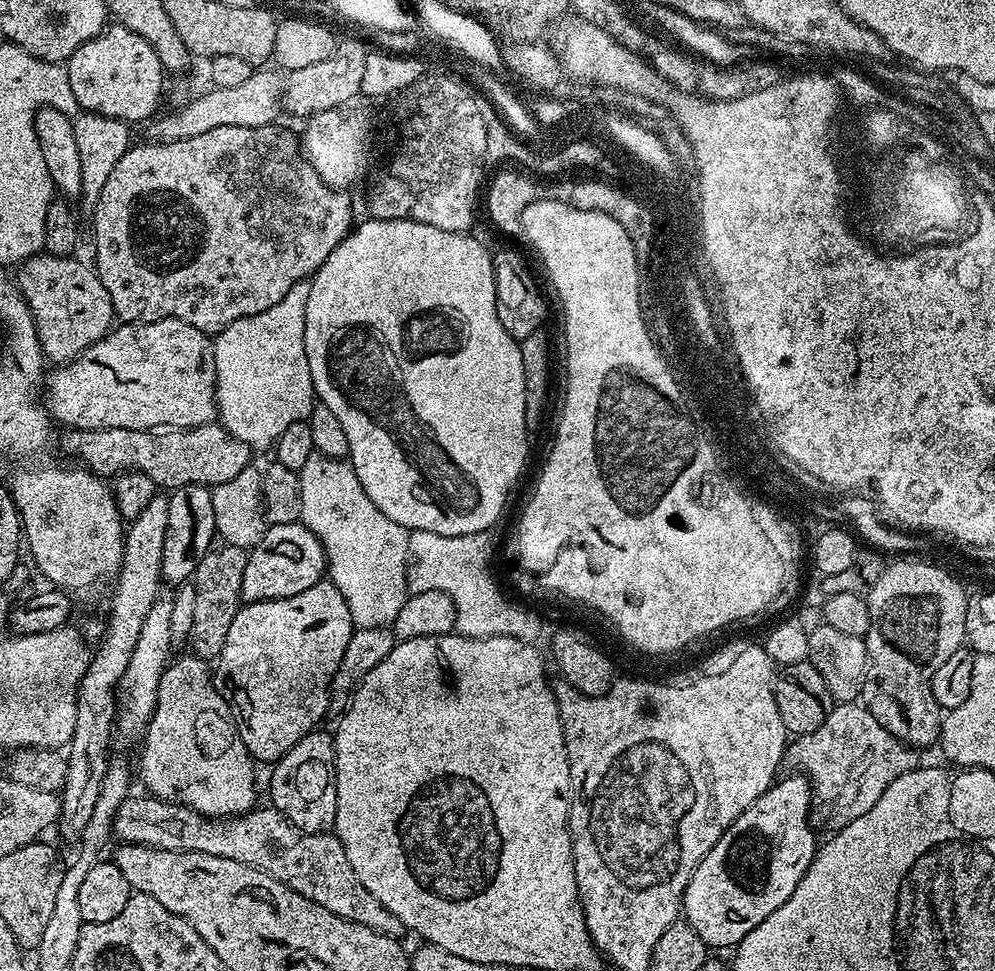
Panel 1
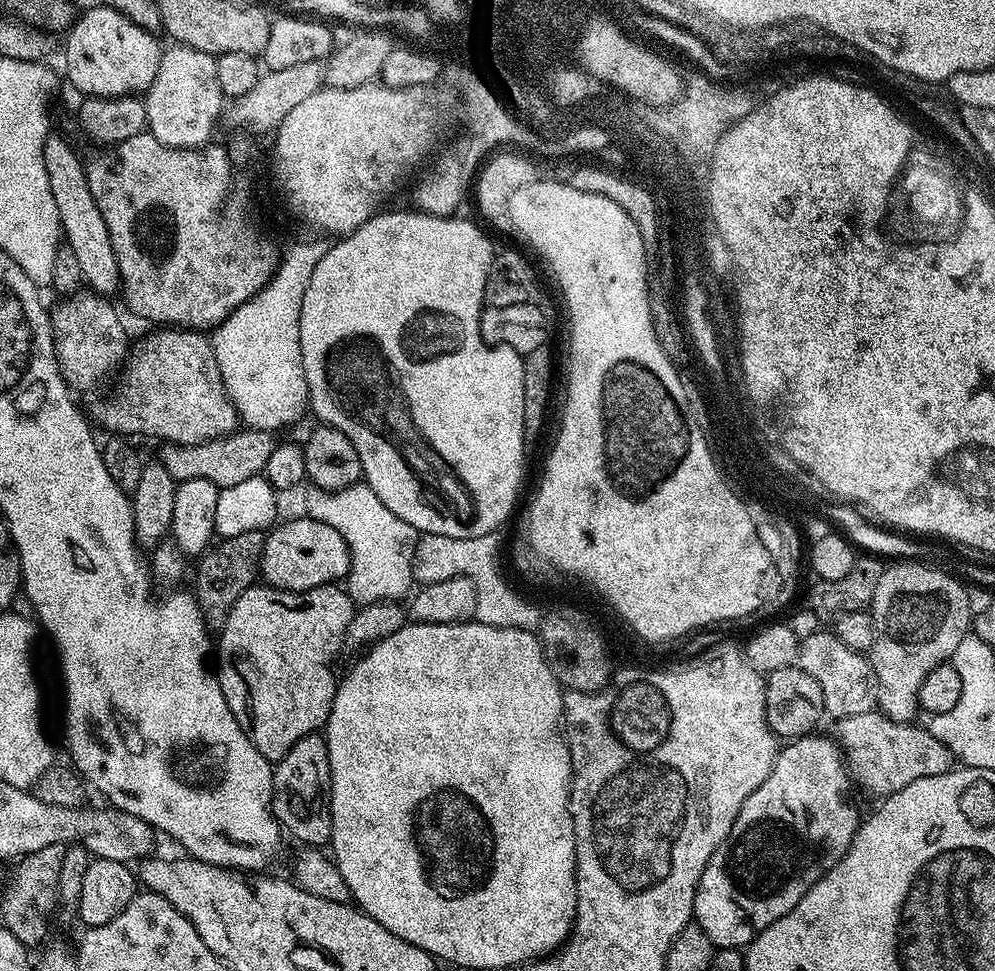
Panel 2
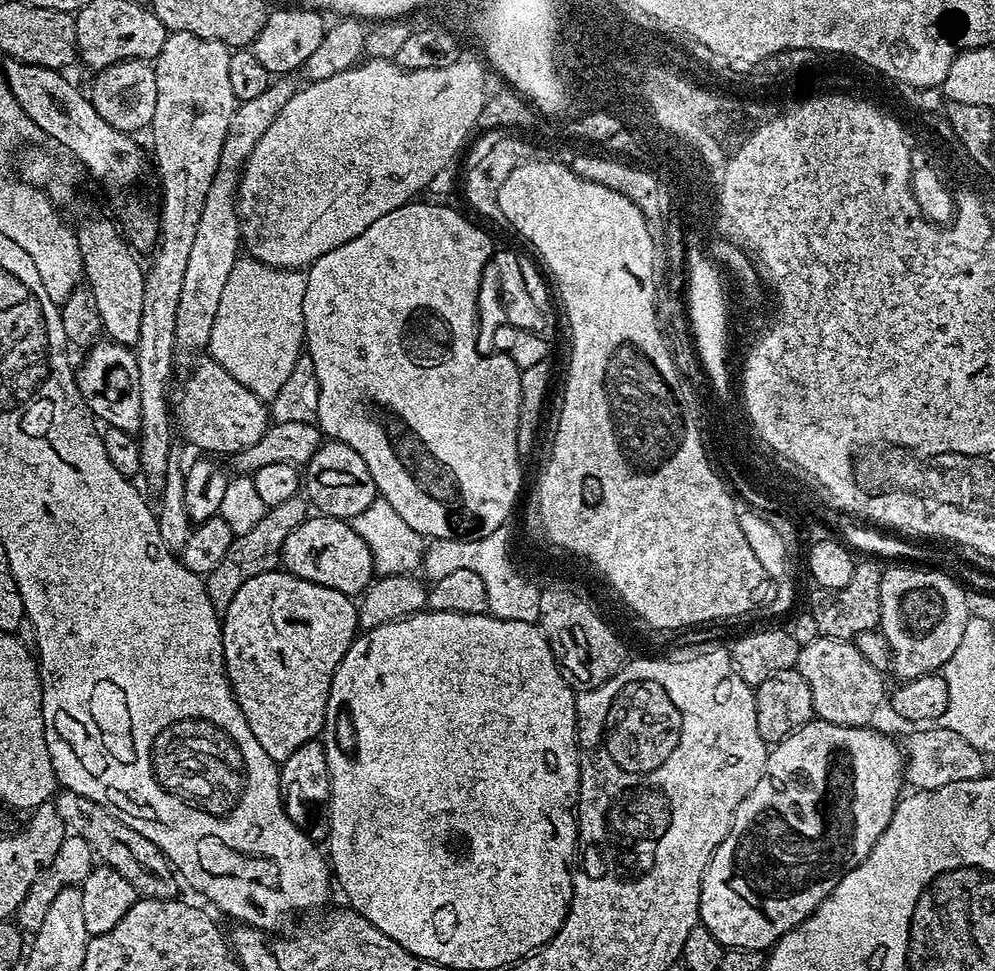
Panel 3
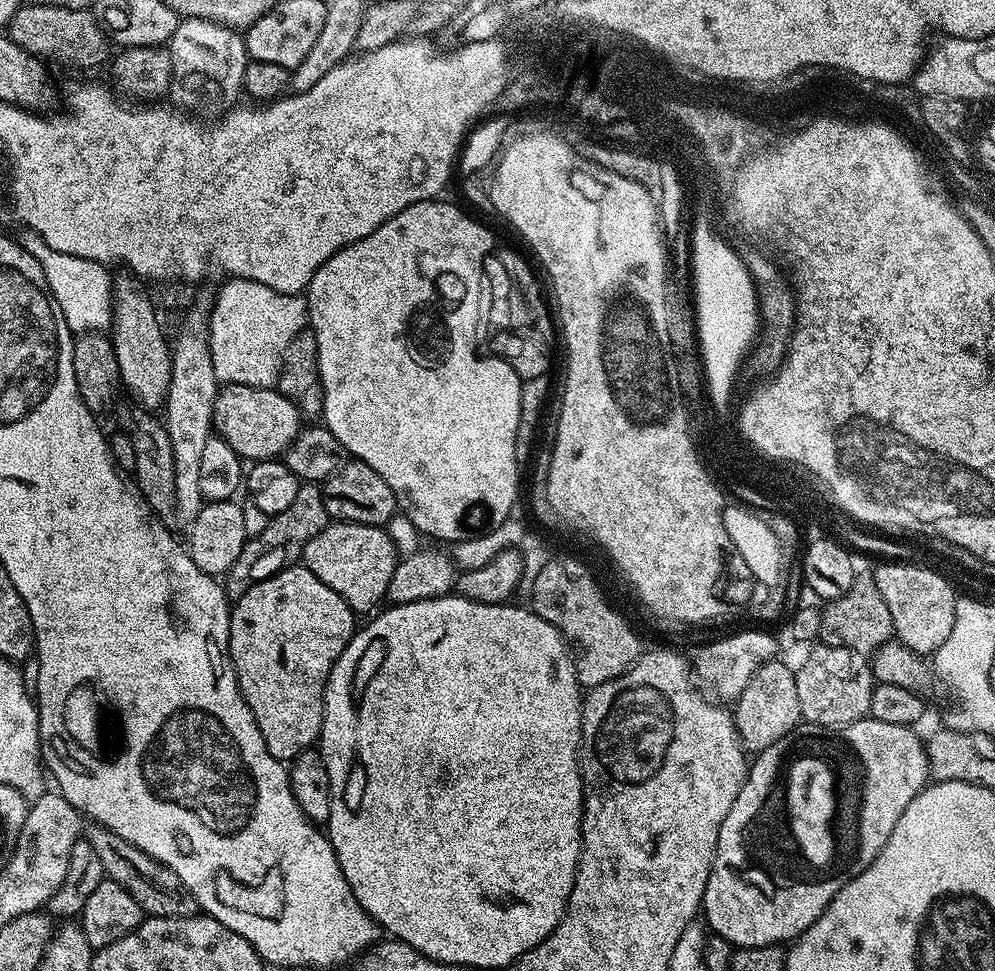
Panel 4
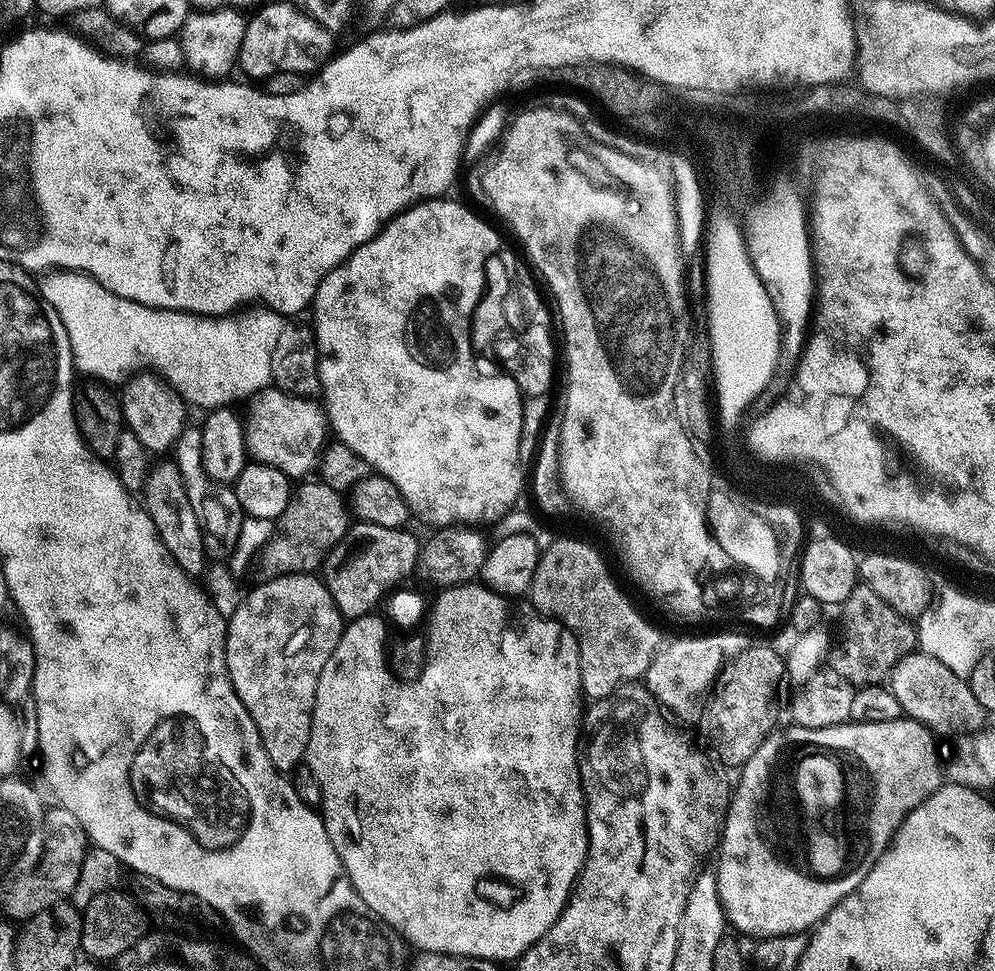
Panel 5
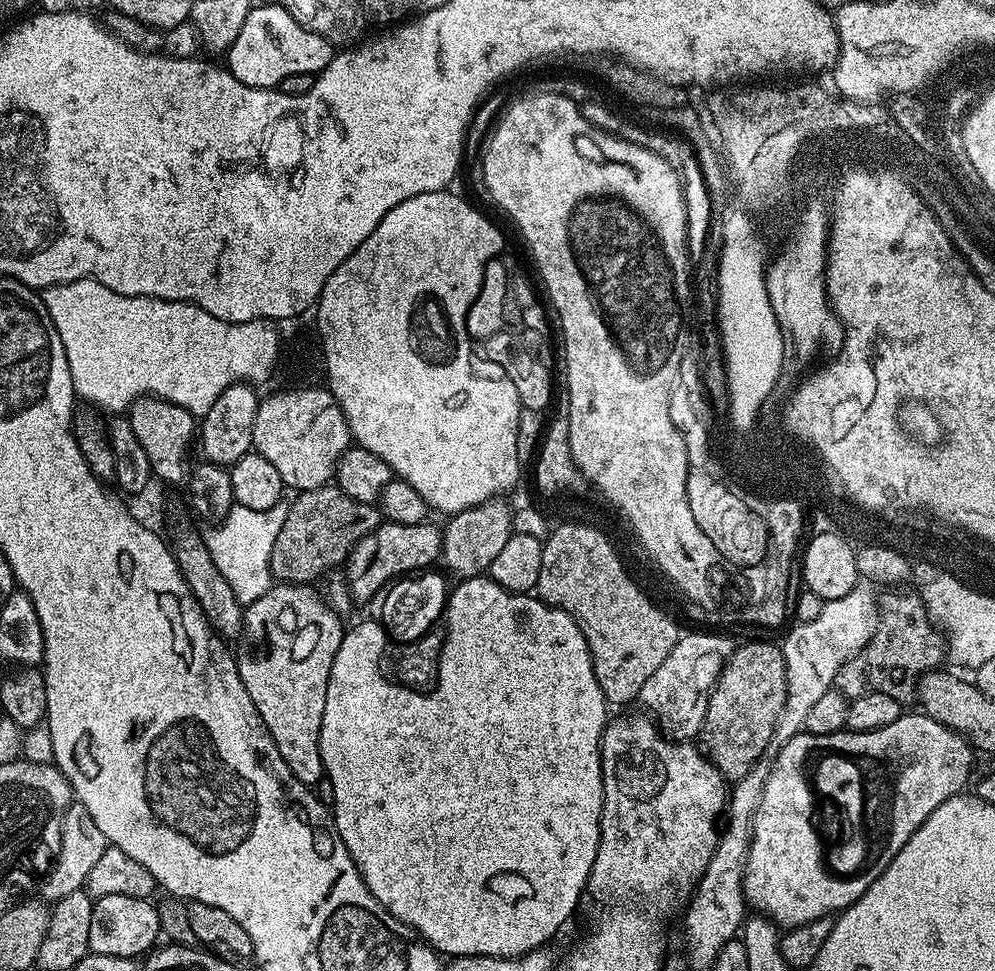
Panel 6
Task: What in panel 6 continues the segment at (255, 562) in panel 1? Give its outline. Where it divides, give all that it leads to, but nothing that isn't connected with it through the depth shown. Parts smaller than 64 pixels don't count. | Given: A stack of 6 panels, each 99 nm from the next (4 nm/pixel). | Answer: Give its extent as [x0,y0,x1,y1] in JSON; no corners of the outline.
[347,522,443,602]

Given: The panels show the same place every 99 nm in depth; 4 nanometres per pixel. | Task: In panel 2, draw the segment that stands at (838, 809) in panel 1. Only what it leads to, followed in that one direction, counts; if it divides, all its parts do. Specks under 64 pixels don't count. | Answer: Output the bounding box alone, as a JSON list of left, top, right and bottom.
[834,710,954,798]

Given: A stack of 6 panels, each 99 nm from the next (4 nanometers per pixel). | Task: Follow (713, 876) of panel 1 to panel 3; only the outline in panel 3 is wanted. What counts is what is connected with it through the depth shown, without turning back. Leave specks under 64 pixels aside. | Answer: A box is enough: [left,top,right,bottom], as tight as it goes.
[700,718,904,952]

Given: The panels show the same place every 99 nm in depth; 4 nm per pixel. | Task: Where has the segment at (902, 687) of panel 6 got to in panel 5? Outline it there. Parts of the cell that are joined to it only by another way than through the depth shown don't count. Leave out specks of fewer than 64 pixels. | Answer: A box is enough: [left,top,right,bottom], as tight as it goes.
[839,583,918,686]

